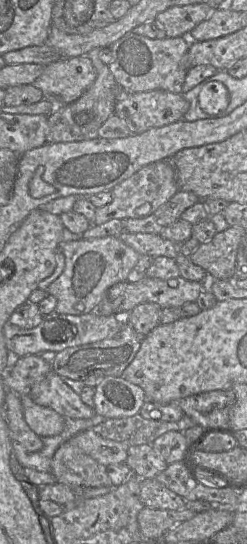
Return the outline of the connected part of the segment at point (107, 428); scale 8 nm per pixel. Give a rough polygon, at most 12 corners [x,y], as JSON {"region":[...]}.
{"region":[[108,418],[93,426],[105,439],[129,446],[152,444],[168,431],[197,423],[145,419]]}

